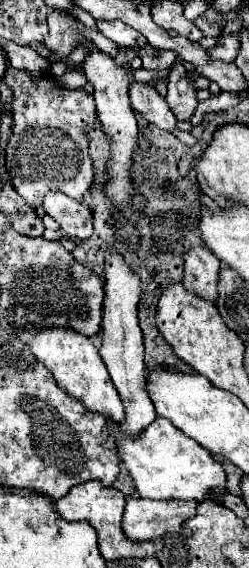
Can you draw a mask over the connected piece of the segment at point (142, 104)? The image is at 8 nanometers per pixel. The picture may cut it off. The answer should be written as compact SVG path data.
M131 80L131 106L133 110L141 112L149 122L175 134L185 144L195 142L195 138L189 132L183 132L177 128L177 118L173 116L171 108L165 104L165 98L151 84Z

